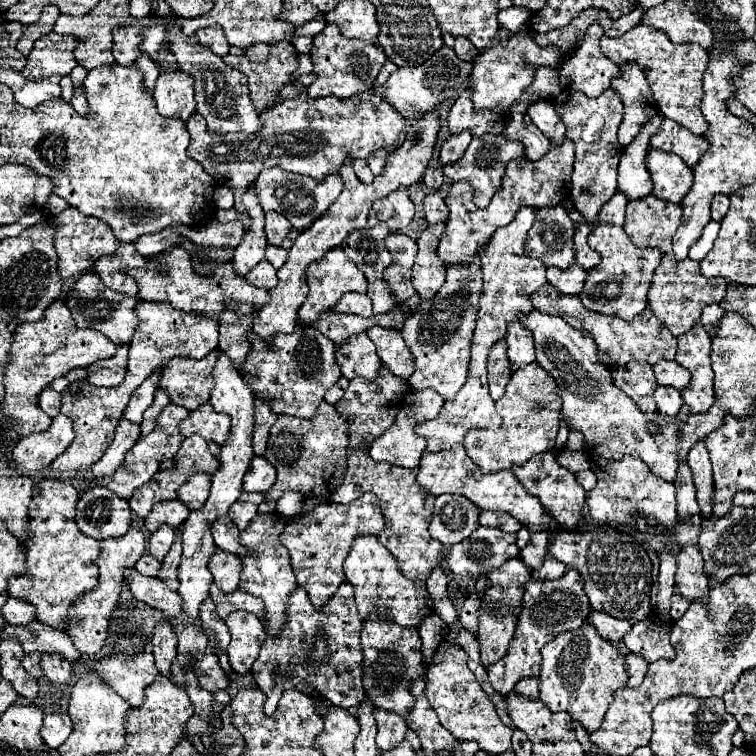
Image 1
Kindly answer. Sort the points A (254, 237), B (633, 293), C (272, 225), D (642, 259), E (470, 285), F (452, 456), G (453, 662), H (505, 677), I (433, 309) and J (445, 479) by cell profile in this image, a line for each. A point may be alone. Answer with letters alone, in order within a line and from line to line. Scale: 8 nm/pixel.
A
B D
C
E I
F J
G
H

